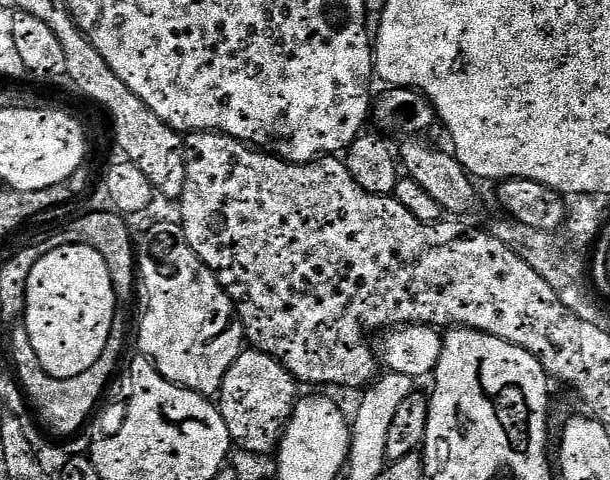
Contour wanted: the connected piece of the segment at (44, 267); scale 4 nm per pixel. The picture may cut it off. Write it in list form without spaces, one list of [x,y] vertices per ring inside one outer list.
[[[87,243],[64,245],[45,253],[28,277],[24,324],[40,363],[54,378],[77,377],[95,365],[108,344],[114,315],[119,311],[118,298],[112,289],[112,273],[108,273],[104,257]]]

